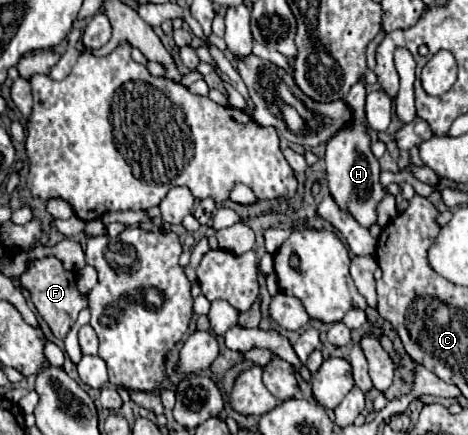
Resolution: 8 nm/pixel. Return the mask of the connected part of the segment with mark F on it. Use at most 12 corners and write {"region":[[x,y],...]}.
{"region":[[57,257],[21,275],[57,339],[75,325],[87,297]]}

